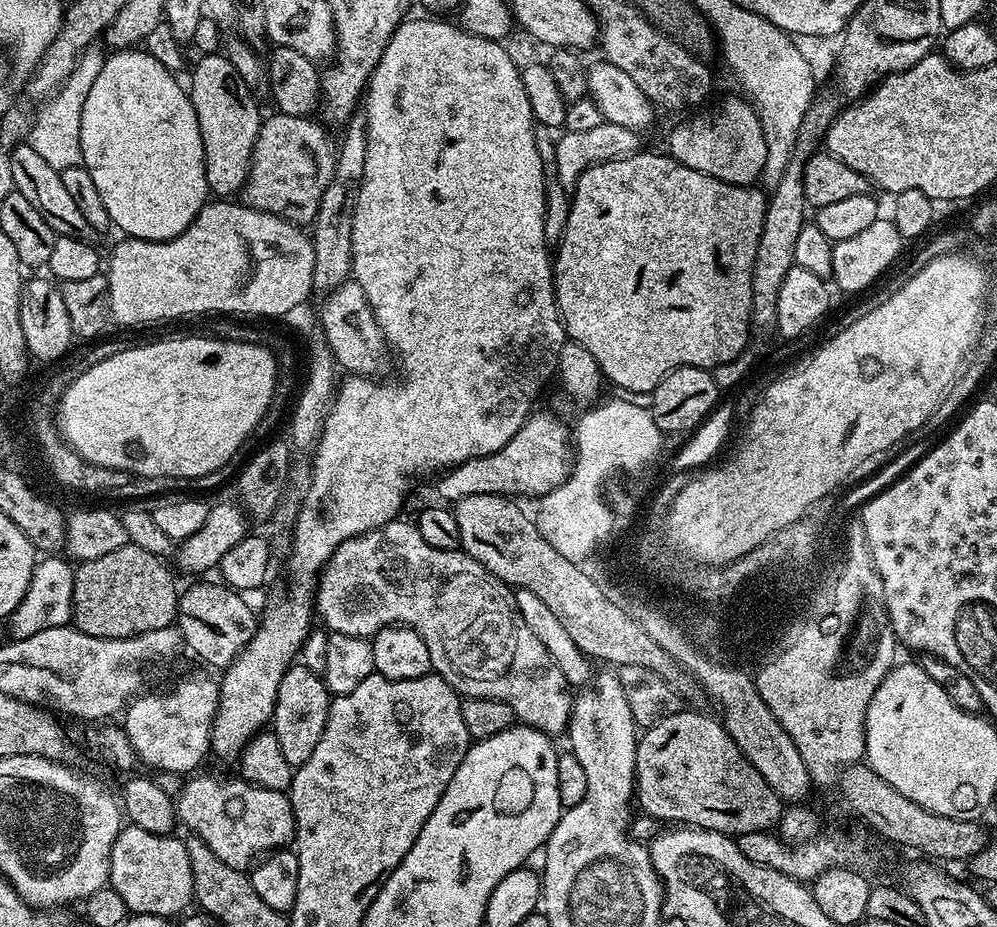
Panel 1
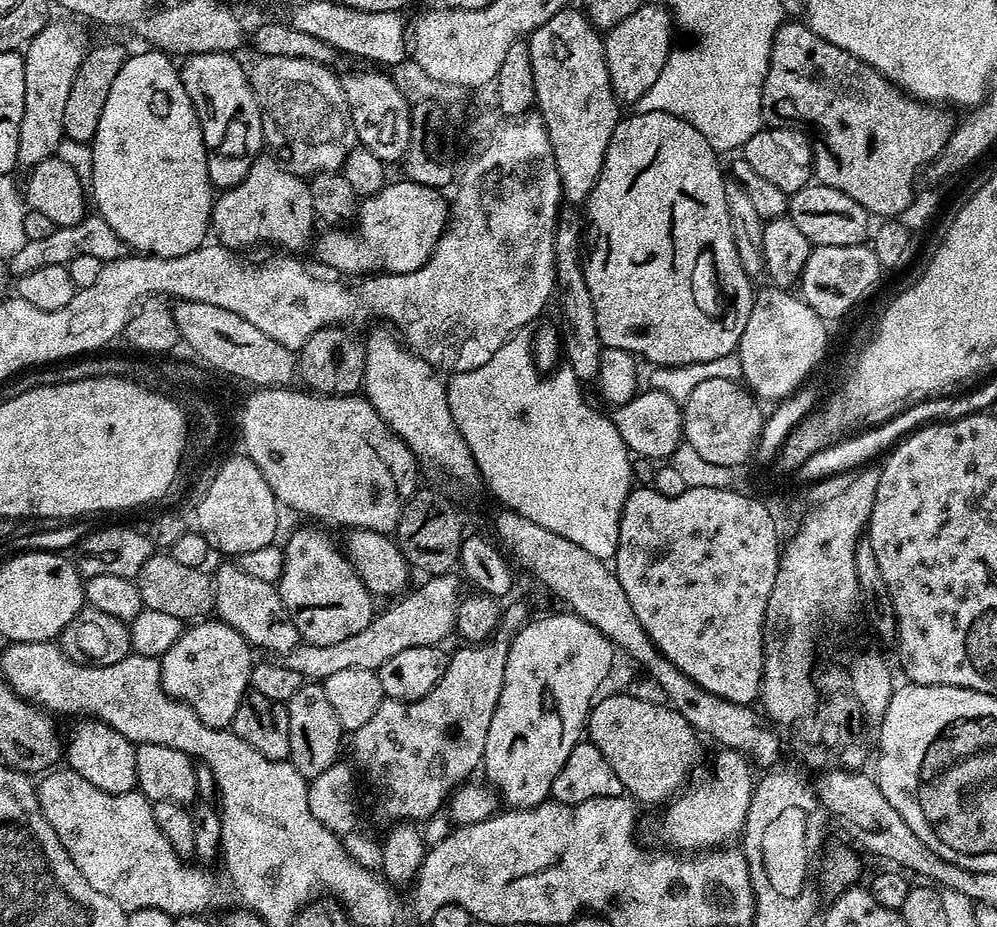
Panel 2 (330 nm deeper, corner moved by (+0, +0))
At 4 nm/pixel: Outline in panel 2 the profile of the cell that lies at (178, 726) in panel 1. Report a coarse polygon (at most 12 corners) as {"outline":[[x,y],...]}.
{"outline":[[208,618],[159,657],[166,694],[228,728],[254,663]]}

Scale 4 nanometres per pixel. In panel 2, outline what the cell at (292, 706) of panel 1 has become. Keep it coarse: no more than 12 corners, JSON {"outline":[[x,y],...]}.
{"outline":[[320,682],[286,701],[288,760],[312,781],[341,759]]}

